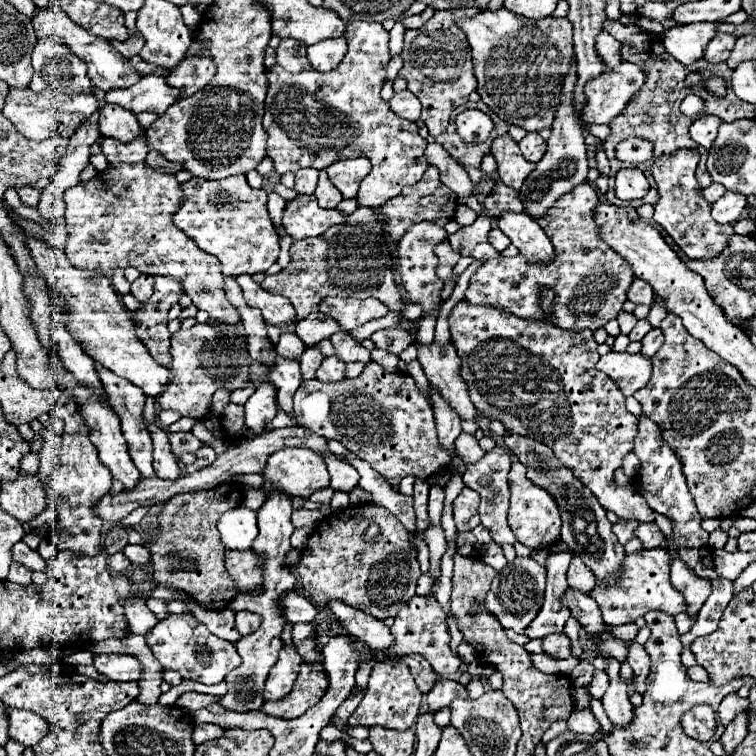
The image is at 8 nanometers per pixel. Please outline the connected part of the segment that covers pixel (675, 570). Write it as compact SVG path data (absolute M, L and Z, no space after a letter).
M672 558L670 562L672 570L672 584L676 590L680 590L688 602L688 614L696 614L706 598L710 596L710 580L698 578L680 558Z

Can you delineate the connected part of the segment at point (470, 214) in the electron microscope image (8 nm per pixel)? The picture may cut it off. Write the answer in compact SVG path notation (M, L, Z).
M460 204L458 208L456 208L456 216L454 216L454 220L460 224L460 226L468 226L468 224L472 224L474 220L476 220L476 212L474 210L470 210L466 204Z

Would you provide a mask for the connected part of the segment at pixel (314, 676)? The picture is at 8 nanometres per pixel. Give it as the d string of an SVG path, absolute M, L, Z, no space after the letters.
M320 654L320 668L302 662L300 674L294 682L290 696L284 702L276 704L266 702L266 714L276 718L296 718L304 714L310 706L318 704L326 690L328 690L328 674L324 672L324 658Z

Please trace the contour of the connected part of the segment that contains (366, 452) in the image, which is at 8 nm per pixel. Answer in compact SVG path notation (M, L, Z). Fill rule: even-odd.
M368 362L362 374L354 380L328 384L314 378L304 382L294 394L294 414L280 410L280 416L276 416L264 430L284 426L304 426L326 440L342 442L394 488L398 488L400 480L408 474L428 478L450 464L450 454L440 448L436 438L432 406L416 388L414 378L410 378L410 374L384 372L376 362Z

